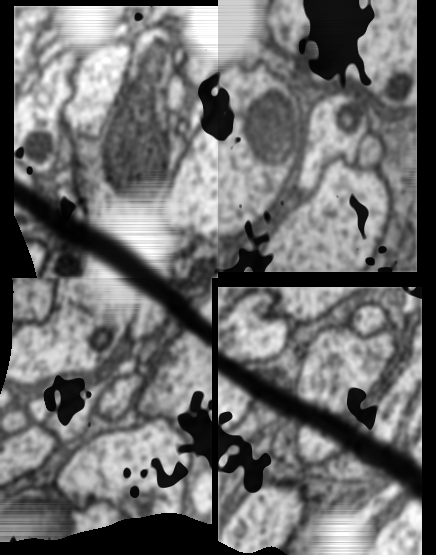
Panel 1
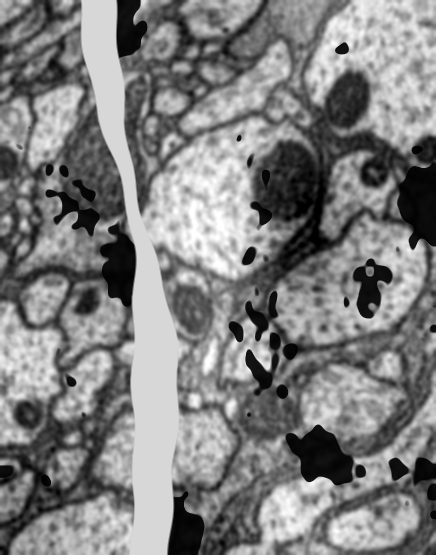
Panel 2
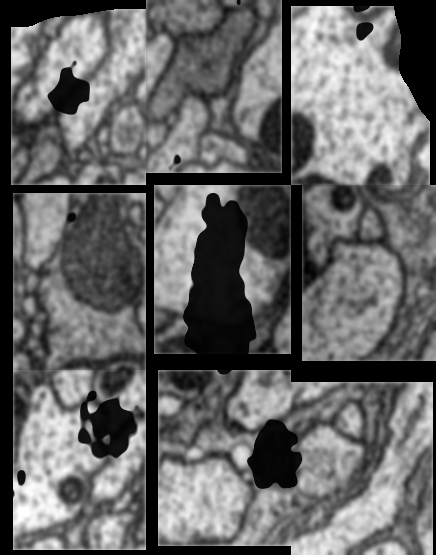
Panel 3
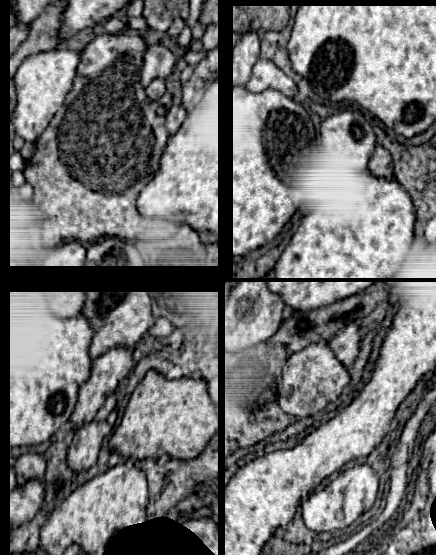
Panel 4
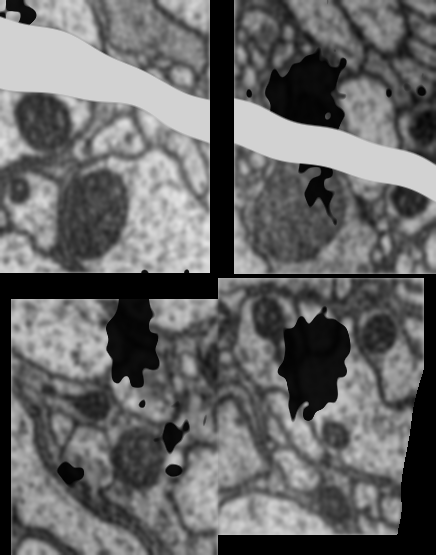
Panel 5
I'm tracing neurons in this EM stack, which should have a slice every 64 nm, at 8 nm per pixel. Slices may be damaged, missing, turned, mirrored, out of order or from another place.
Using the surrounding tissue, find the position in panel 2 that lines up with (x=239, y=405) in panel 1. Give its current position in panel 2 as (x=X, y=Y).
(x=217, y=470)

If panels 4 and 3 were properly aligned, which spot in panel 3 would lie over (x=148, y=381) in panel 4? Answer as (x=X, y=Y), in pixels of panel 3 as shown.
(x=166, y=464)

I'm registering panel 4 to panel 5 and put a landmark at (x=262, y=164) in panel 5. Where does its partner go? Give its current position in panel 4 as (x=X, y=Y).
(x=150, y=95)

